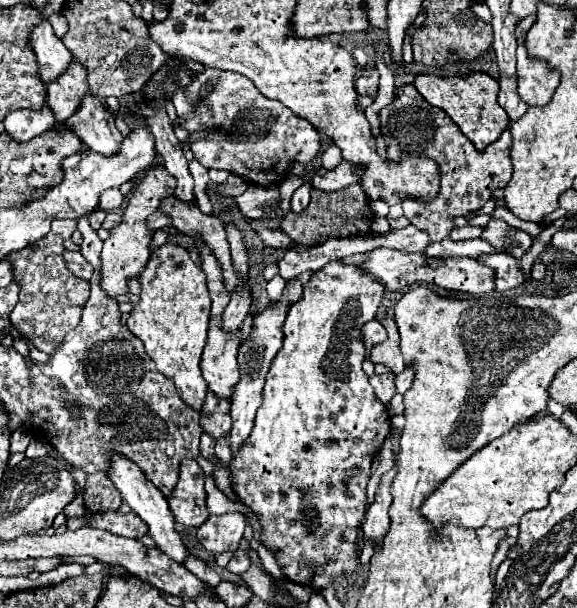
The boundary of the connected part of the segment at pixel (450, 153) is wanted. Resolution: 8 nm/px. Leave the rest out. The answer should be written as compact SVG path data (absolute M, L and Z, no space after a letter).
M413 85L397 87L393 101L379 111L381 121L381 139L385 141L387 157L433 157L437 165L441 165L441 193L437 199L429 201L429 205L421 205L421 201L413 201L413 197L405 197L403 211L405 217L417 229L425 231L431 241L441 241L453 229L453 217L465 215L467 211L481 209L493 195L495 189L503 189L509 183L511 167L509 149L511 149L511 133L505 129L497 141L487 145L487 149L477 151L473 143L459 131L459 127L451 121L451 117L425 101L425 97Z

